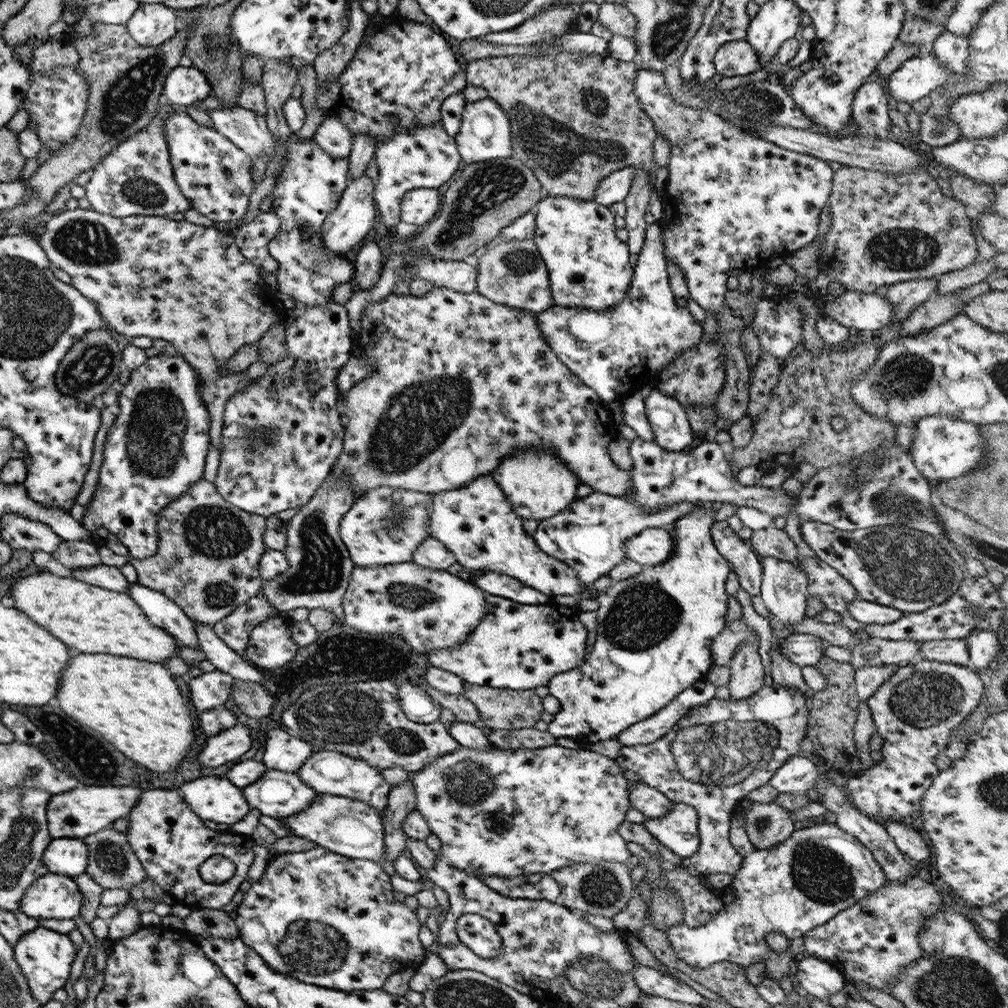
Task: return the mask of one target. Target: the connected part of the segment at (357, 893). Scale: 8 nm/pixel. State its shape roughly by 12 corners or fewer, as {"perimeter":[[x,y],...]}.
{"perimeter":[[278,854],[238,937],[269,968],[341,992],[427,953],[371,860]]}

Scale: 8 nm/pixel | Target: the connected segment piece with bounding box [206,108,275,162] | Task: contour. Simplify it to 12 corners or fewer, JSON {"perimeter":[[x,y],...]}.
{"perimeter":[[240,108],[207,111],[215,132],[251,162],[274,154],[265,117]]}

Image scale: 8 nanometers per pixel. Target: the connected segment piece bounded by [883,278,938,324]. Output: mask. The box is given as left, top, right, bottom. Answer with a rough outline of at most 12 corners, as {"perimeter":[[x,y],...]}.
{"perimeter":[[937,278],[887,286],[883,296],[894,312],[905,318],[936,292]]}

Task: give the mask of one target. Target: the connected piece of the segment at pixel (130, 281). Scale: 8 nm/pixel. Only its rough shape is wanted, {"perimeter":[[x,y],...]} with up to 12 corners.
{"perimeter":[[61,210],[37,242],[108,330],[217,374],[281,305],[233,235]]}

